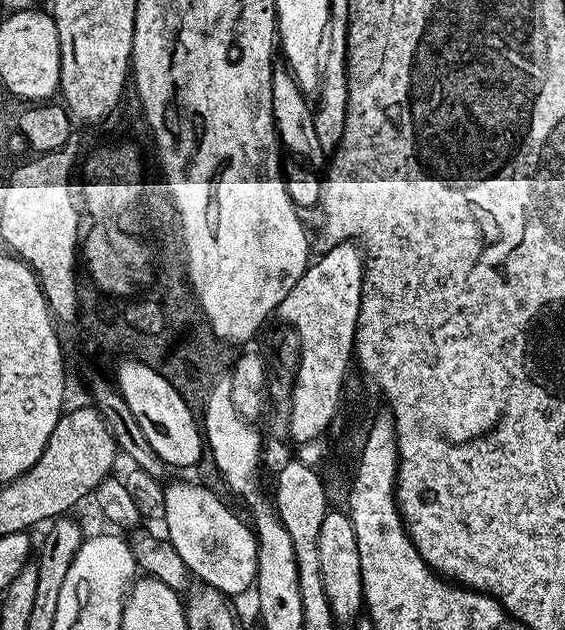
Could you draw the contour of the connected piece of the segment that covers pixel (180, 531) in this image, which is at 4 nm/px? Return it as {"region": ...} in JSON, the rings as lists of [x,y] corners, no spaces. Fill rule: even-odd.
{"region":[[[174,482],[162,491],[164,516],[166,517],[165,537],[174,545],[176,552],[180,552],[180,560],[184,560],[187,571],[199,583],[216,588],[227,596],[242,594],[249,586],[251,589],[258,580],[258,539],[254,537],[253,529],[247,523],[245,526],[222,503],[223,499],[219,495],[213,494],[206,486],[190,482]]]}

